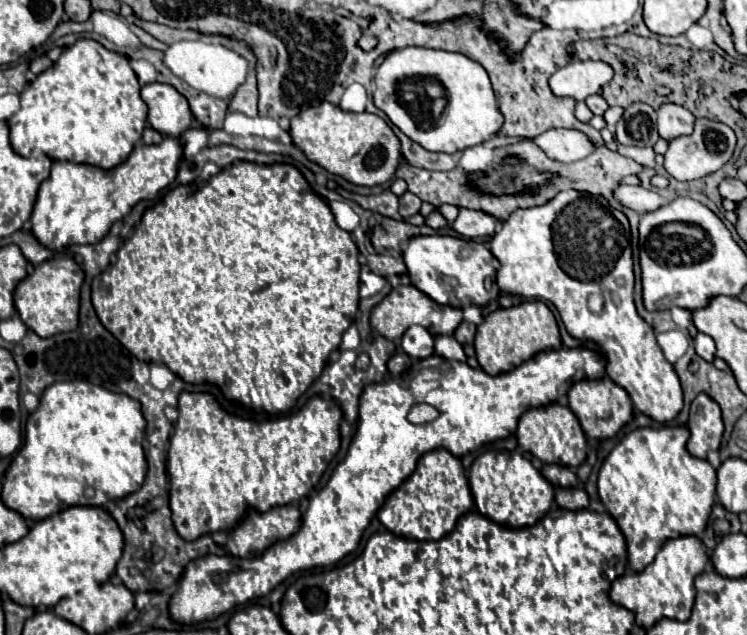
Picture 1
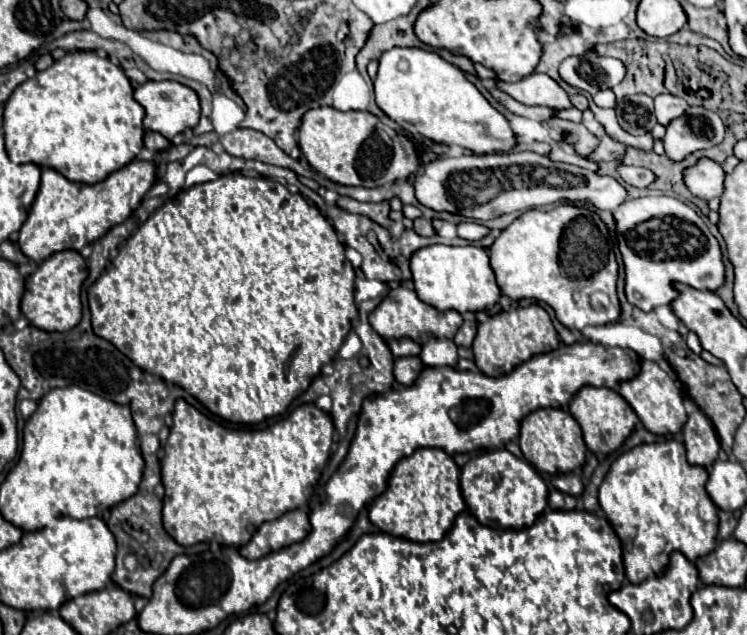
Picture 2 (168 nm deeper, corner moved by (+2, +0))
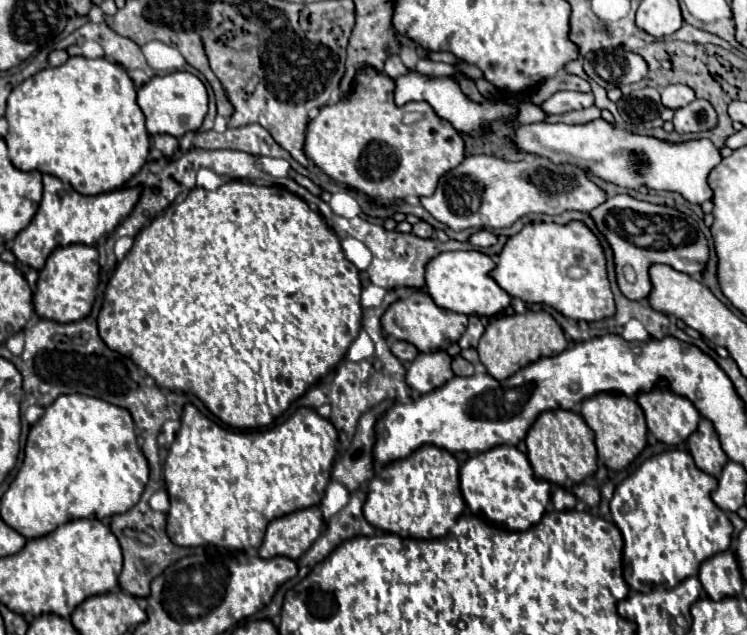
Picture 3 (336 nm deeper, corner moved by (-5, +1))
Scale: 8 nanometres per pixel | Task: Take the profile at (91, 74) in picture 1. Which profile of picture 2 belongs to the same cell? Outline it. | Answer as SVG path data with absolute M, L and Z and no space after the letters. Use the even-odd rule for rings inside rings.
M69 52L51 68L37 72L35 78L19 84L5 102L5 150L15 164L37 164L61 172L67 180L97 184L139 156L145 134L143 116L145 110L133 98L131 82L117 64L97 52Z

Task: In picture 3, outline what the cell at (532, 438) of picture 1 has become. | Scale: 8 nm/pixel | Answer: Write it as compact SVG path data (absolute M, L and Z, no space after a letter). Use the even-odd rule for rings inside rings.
M544 411L530 427L526 435L526 447L534 475L548 483L556 483L564 489L572 489L576 483L582 483L596 471L596 447L592 429L574 411Z

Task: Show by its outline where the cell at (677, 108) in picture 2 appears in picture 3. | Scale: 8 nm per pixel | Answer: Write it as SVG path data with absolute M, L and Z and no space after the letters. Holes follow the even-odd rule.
M668 85L668 87L662 87L660 89L660 95L662 95L662 105L676 111L680 107L686 107L688 103L692 103L696 97L694 97L694 91L686 85Z

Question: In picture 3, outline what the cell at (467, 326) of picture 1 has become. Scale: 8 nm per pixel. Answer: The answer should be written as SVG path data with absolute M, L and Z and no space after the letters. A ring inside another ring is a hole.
M472 315L472 317L470 317L470 325L466 327L466 331L464 331L464 335L460 337L458 345L460 345L462 349L468 349L468 347L478 347L478 341L480 341L482 333L484 333L484 323L480 321L480 317Z

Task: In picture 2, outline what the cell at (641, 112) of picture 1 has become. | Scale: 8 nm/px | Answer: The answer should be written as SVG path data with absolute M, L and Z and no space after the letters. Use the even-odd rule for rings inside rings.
M633 94L625 96L623 104L617 108L619 124L631 134L645 134L651 132L657 124L653 116L653 98L647 94Z

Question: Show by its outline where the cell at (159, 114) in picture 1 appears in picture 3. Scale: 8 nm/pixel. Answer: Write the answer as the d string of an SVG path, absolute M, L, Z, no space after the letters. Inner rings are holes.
M192 73L156 75L138 89L138 105L146 115L146 129L150 135L168 133L174 137L182 137L188 131L200 129L208 113L208 93L204 83Z

